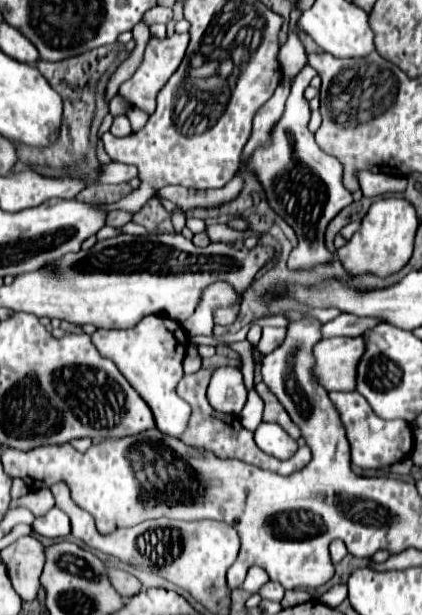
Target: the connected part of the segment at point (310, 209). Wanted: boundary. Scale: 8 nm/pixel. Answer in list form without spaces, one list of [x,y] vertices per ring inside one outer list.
[[[308,65],[296,75],[286,101],[286,111],[272,131],[272,145],[256,149],[256,153],[246,163],[246,169],[254,171],[264,185],[270,207],[298,235],[298,247],[292,249],[288,257],[290,271],[314,269],[318,265],[332,263],[332,253],[324,243],[324,231],[328,223],[340,213],[340,209],[352,203],[352,193],[342,185],[342,165],[338,159],[326,155],[314,141],[314,135],[308,131],[310,107],[304,99],[304,89],[316,75],[318,73]]]

